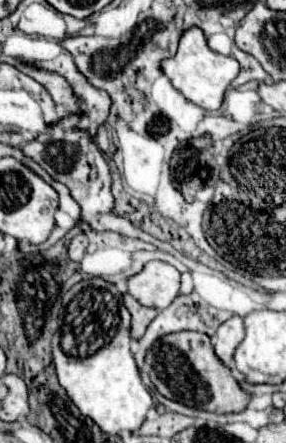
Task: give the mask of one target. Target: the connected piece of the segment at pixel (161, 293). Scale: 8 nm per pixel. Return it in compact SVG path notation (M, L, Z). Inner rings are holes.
M148 262L144 270L128 280L128 292L148 308L164 310L180 290L180 272L166 262Z

